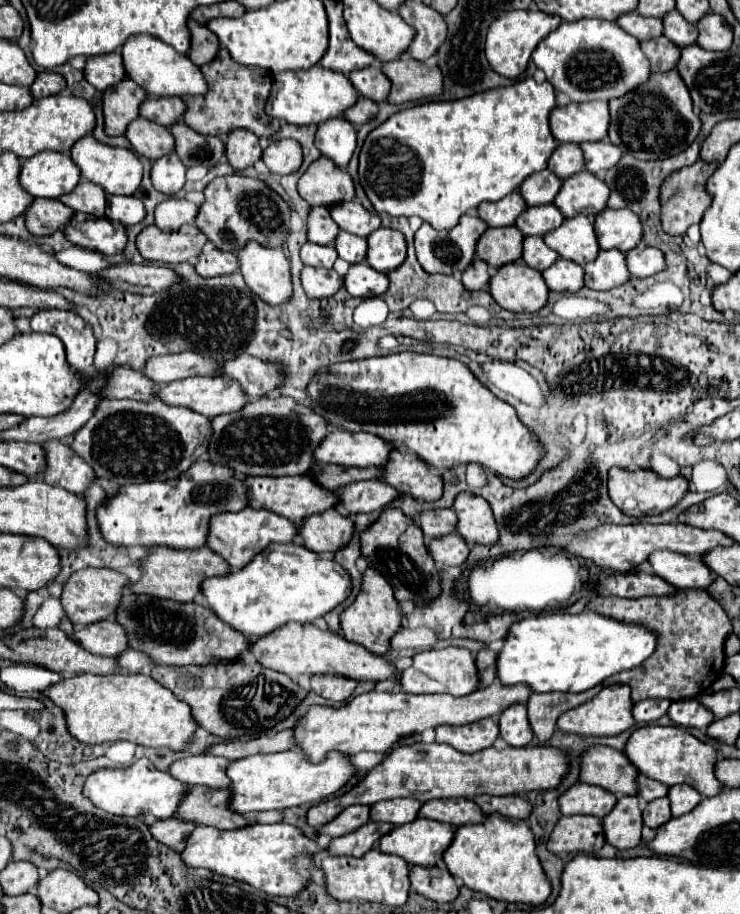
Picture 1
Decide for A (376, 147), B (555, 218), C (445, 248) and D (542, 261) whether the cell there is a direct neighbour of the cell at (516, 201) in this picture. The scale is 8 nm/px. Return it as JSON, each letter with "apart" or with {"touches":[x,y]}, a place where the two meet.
{"A":{"touches":[495,200]},"B":{"touches":[519,216]},"C":{"touches":[482,219]},"D":"apart"}

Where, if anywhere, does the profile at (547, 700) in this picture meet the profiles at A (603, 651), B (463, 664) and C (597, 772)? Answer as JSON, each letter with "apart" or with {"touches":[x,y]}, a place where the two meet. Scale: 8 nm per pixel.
{"A":{"touches":[567,691]},"B":"apart","C":"apart"}

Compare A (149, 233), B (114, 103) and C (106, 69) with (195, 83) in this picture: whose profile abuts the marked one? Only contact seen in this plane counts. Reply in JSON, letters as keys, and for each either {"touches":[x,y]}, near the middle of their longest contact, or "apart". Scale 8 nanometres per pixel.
{"A":"apart","B":{"touches":[138,85]},"C":{"touches":[123,63]}}

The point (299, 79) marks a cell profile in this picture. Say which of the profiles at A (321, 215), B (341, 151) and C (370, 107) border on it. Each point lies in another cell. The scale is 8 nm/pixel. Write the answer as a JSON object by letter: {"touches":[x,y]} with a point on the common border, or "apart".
{"A":"apart","B":{"touches":[329,120]},"C":{"touches":[351,106]}}

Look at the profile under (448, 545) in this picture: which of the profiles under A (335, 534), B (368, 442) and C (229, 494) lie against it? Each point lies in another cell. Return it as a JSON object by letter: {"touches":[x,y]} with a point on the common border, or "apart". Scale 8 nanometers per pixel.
{"A":"apart","B":"apart","C":"apart"}

